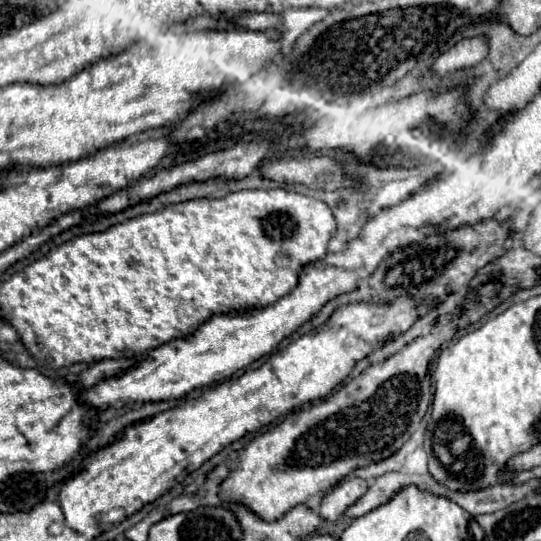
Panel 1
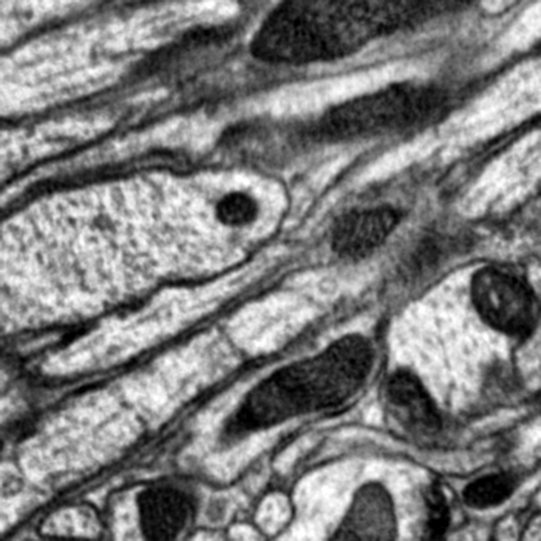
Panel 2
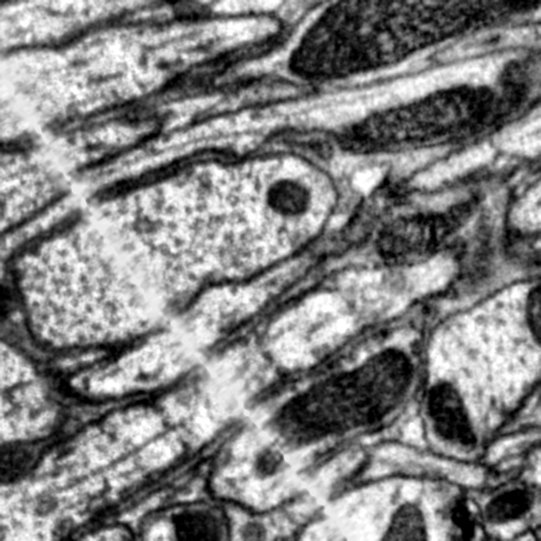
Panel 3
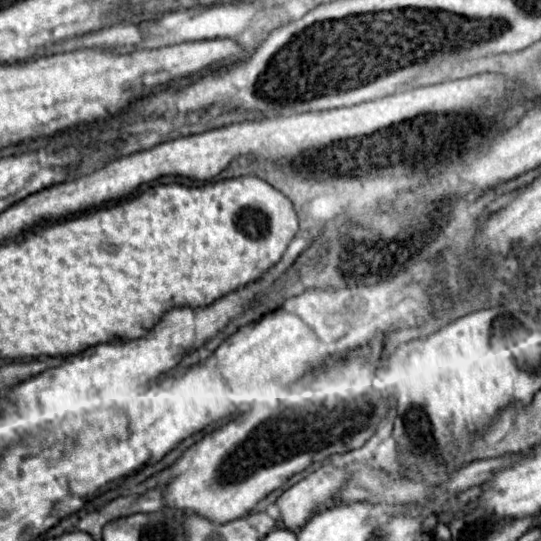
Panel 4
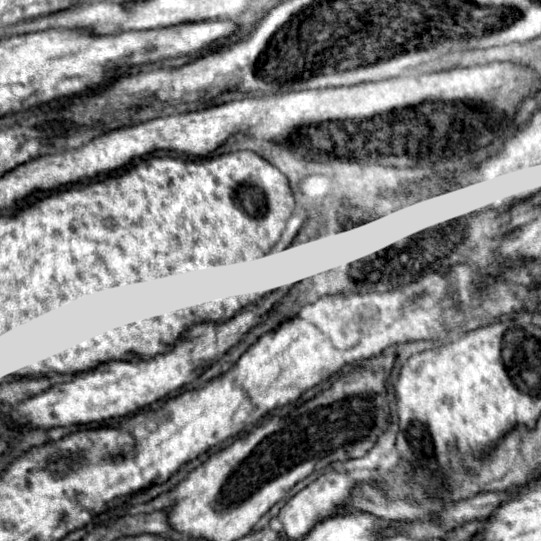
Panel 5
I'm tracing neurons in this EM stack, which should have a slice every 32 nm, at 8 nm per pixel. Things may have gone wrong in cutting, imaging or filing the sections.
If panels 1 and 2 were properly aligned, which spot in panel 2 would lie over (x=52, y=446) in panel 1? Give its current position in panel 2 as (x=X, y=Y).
(x=4, y=408)

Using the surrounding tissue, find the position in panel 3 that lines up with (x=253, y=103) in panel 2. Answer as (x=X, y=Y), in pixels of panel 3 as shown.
(x=296, y=110)

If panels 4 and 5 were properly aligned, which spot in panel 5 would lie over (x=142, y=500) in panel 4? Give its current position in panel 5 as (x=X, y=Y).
(x=149, y=520)

